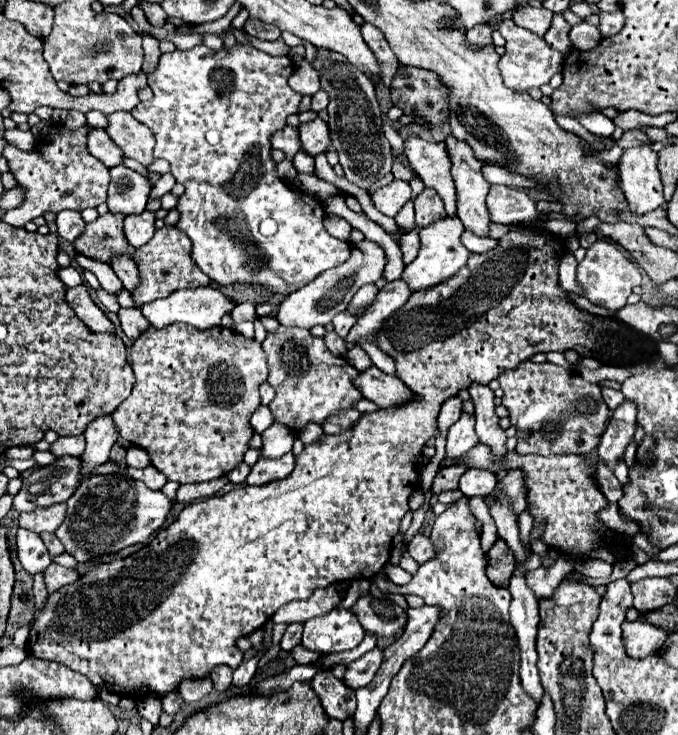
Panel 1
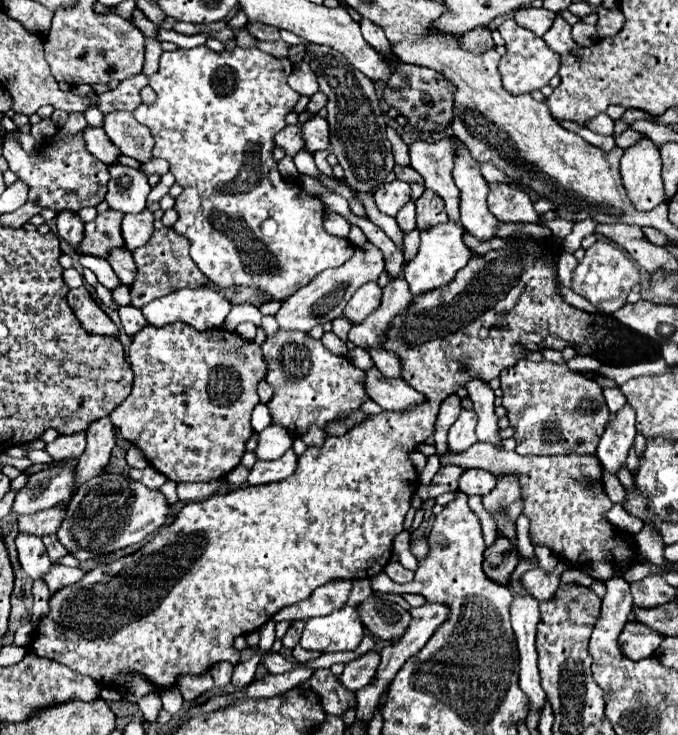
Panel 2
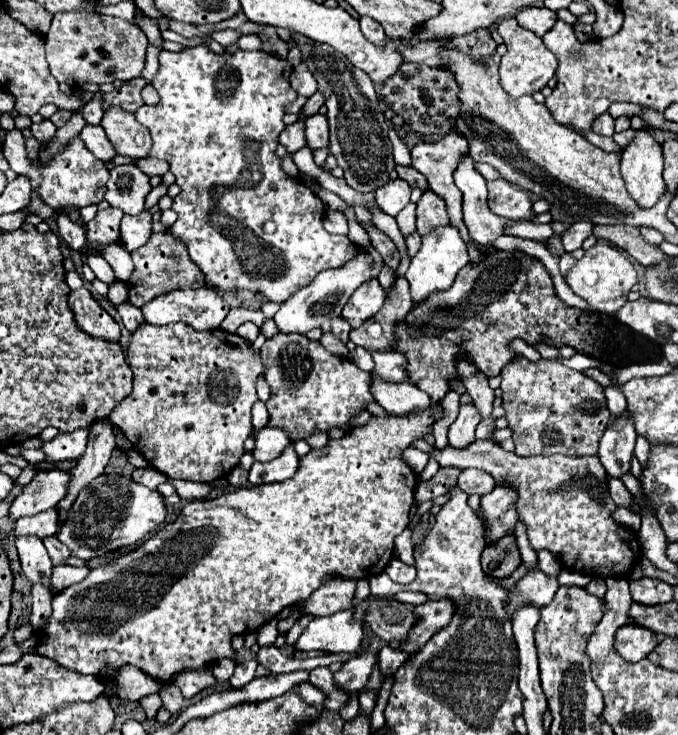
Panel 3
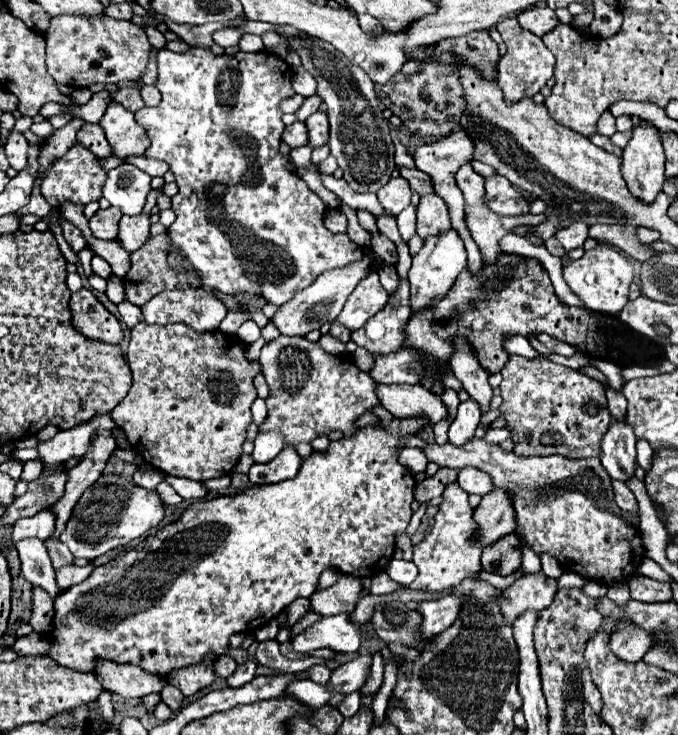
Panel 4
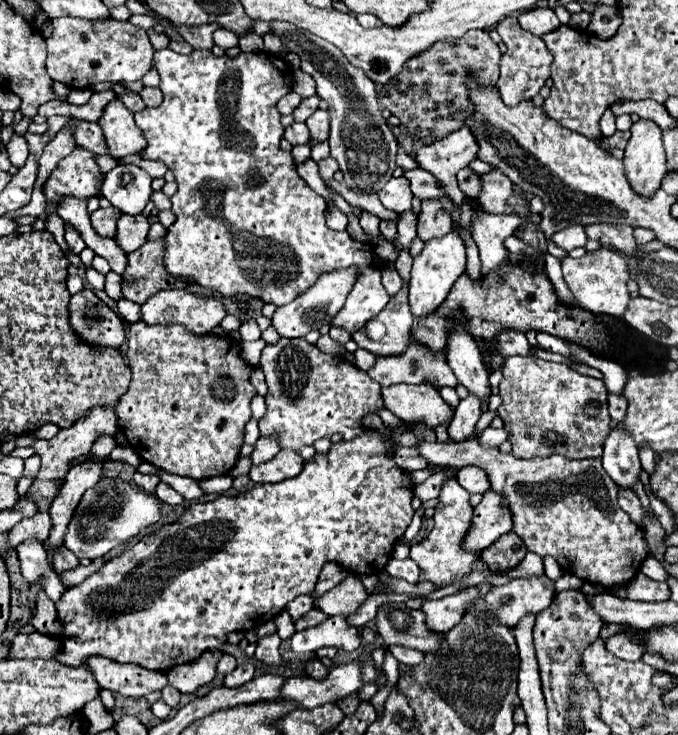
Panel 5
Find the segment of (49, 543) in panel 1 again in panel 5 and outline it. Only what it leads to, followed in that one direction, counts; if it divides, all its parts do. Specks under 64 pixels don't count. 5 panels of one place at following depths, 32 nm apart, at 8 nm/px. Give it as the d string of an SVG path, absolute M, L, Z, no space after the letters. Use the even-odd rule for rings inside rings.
M60 548L60 552L56 552L56 556L54 556L54 570L56 570L58 576L62 576L64 572L74 570L78 566L80 566L78 558L68 548Z

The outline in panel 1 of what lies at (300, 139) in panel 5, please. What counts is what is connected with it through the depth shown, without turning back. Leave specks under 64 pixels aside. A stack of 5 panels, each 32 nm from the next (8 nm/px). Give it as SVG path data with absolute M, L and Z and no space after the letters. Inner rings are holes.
M286 126L284 130L276 132L272 136L272 148L280 148L288 158L292 158L296 152L300 152L300 130Z

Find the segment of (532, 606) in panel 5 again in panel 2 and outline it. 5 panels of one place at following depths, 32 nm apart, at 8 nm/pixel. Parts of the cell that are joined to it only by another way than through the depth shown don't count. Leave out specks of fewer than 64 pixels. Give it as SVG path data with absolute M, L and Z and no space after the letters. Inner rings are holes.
M558 562L558 568L554 572L544 572L540 568L534 568L522 576L522 588L536 600L536 602L548 602L556 594L556 588L560 586L560 574L568 566Z

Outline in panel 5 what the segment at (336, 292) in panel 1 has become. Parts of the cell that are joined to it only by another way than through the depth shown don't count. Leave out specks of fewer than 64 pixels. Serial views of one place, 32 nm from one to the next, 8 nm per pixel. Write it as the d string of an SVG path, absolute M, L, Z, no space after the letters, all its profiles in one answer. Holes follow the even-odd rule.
M346 268L346 270L334 270L334 272L326 272L318 278L318 282L306 290L304 294L300 294L296 300L292 300L286 306L280 306L274 316L272 316L272 326L276 328L276 332L284 338L304 338L310 330L318 330L324 324L330 324L332 316L340 310L340 306L344 306L344 300L348 296L348 292L352 290L354 282L358 278L356 268Z

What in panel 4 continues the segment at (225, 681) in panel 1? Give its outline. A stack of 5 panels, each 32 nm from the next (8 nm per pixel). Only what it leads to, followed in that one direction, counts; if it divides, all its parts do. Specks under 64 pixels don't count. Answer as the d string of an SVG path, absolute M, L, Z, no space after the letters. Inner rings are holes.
M220 656L216 660L216 676L228 678L236 670L236 660L232 656Z

